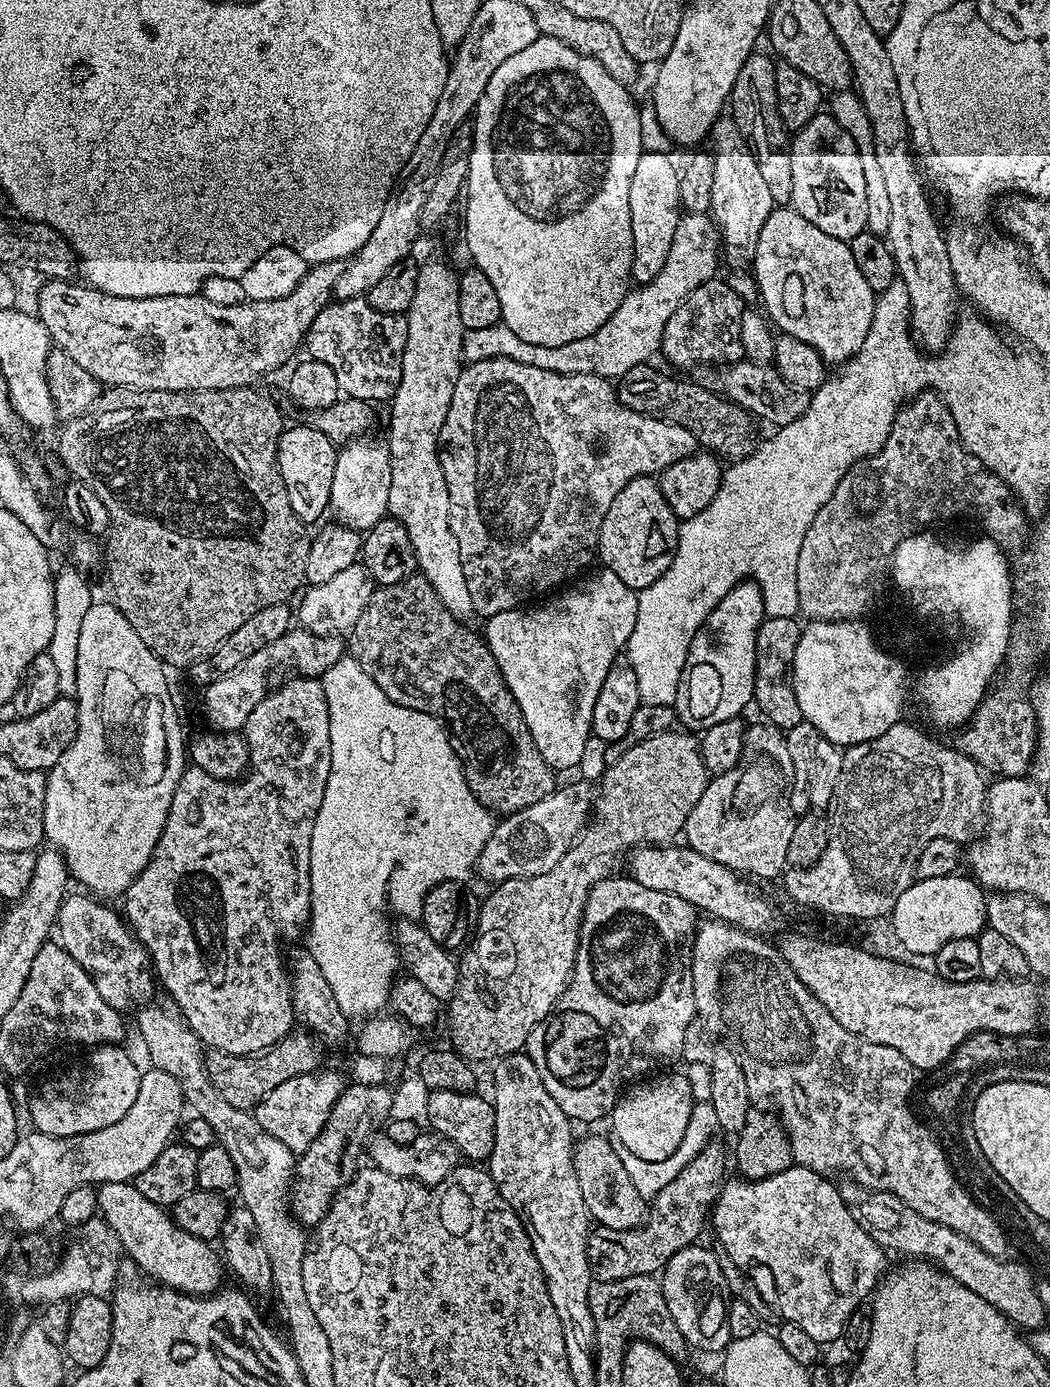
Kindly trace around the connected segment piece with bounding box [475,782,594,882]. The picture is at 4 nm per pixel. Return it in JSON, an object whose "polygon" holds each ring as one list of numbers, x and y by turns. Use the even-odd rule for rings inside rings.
{"polygon":[[577,782,557,787,542,802,534,802,534,806,526,806,517,812,507,813,504,820,493,827,490,838,476,860,475,871,480,872,484,880,499,882,501,880,517,880,518,878,534,878,538,874,546,874,558,863,558,858,570,850,576,837,586,827,594,812,594,788,591,783]]}

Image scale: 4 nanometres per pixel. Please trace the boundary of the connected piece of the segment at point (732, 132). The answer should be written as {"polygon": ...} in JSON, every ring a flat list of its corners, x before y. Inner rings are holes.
{"polygon":[[721,115,719,120,712,123,711,140,714,180,710,192,710,215,722,241,723,255,725,252,734,263,740,264,736,266,748,266,756,258,758,234,762,234,762,226,766,226,766,218,770,218,774,201,758,170,758,162,748,147,747,136,738,130,731,115]]}

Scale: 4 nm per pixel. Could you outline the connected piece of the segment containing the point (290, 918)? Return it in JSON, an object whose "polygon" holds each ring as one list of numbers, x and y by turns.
{"polygon":[[292,676,292,677,291,677,291,678,288,678,288,679,285,679,285,680,288,680,288,681,286,681,286,682,285,682,285,684,284,684,284,685,282,685,282,686,281,686,281,688,276,688,276,687,273,687,273,688,272,688,272,689,271,689,271,691,269,691,269,693,268,693,268,695,266,695,266,696,264,696,264,697,263,697,263,698,262,698,262,702,258,702,258,706,254,706,254,710,250,710,250,714,249,714,249,715,248,715,248,721,247,721,247,722,246,722,246,726,245,726,245,727,244,727,244,731,243,731,243,733,242,733,242,735,243,735,243,738,244,738,244,740,245,740,245,742,246,742,246,743,248,743,248,763,249,763,249,765,250,765,250,767,249,767,249,769,248,769,248,771,247,771,247,773,246,773,246,775,245,775,245,776,244,776,244,777,243,777,243,779,241,779,241,780,240,780,240,781,239,781,239,782,225,782,225,781,222,781,222,780,219,780,219,779,218,779,218,778,214,778,214,777,213,777,213,776,211,776,211,775,210,775,210,774,206,774,206,770,202,770,202,769,201,769,201,768,197,768,197,767,195,767,195,766,188,766,188,767,185,767,185,769,184,769,184,773,183,773,183,774,182,774,182,778,181,778,181,779,180,779,180,781,179,781,179,782,178,782,178,790,174,790,174,802,170,802,170,814,169,814,169,815,168,815,168,817,167,817,167,818,166,818,166,826,165,826,165,827,164,827,164,829,163,829,163,830,162,830,162,834,161,834,161,835,160,835,160,837,159,837,159,838,158,838,158,846,157,846,157,847,156,847,156,849,155,849,155,850,154,850,154,854,153,854,153,855,152,855,152,861,150,861,150,862,149,862,149,864,147,864,147,866,146,866,146,867,145,867,145,868,144,868,144,869,143,869,143,870,142,870,142,874,138,874,138,878,134,878,134,882,133,882,133,883,132,883,132,885,130,885,130,886,129,886,129,887,128,887,128,888,127,888,127,890,125,890,125,892,124,892,124,894,123,894,123,897,122,897,122,903,124,903,124,908,123,908,123,907,122,907,122,912,123,912,123,915,124,915,124,916,125,916,125,917,126,917,126,923,127,923,127,925,128,925,128,927,129,927,129,928,131,928,131,929,132,929,132,931,133,931,133,933,134,933,134,935,135,935,135,937,136,937,136,939,137,939,137,940,139,940,139,941,140,941,140,943,141,943,141,944,143,944,143,946,144,946,144,949,145,949,145,950,146,950,146,951,147,951,147,952,148,952,148,958,149,958,149,960,151,960,151,961,152,961,152,967,153,967,153,969,154,969,154,975,155,975,155,977,156,977,156,979,157,979,157,981,159,981,159,983,160,983,160,984,161,984,161,985,162,985,162,988,163,988,163,991,164,991,164,988,165,988,165,990,166,990,166,991,168,991,168,992,169,992,169,994,170,994,170,995,172,995,172,1000,173,1000,173,1001,172,1001,172,1000,171,1000,171,1003,172,1003,172,1004,173,1004,173,1005,175,1005,175,1007,176,1007,176,1008,177,1008,177,1009,178,1009,178,1011,179,1011,179,1013,180,1013,180,1015,181,1015,181,1016,183,1016,183,1018,184,1018,184,1020,185,1020,185,1022,187,1022,187,1024,188,1024,188,1025,189,1025,189,1026,190,1026,190,1030,194,1030,194,1034,195,1034,195,1035,196,1035,196,1037,198,1037,198,1039,199,1039,199,1040,200,1040,200,1043,201,1043,201,1044,203,1044,203,1045,204,1045,204,1047,205,1047,205,1049,208,1049,208,1050,211,1050,211,1051,214,1051,214,1052,225,1052,225,1053,226,1053,226,1054,234,1054,234,1055,235,1055,235,1056,255,1056,255,1055,257,1055,257,1054,263,1054,263,1053,265,1053,265,1052,267,1052,267,1051,268,1051,268,1049,269,1049,269,1048,272,1048,272,1047,273,1047,273,1046,274,1046,274,1045,275,1045,275,1044,278,1044,278,1043,280,1043,280,1039,282,1039,282,1038,283,1038,283,1036,286,1036,286,1035,288,1035,288,1033,289,1033,289,1032,291,1032,291,1031,293,1031,293,1028,294,1028,294,1017,293,1017,293,1015,292,1015,292,982,291,982,291,980,289,980,289,979,288,979,288,969,287,969,287,967,286,967,286,960,285,960,285,957,284,957,284,956,283,956,283,955,282,955,282,948,281,948,281,952,280,952,280,939,282,939,282,938,283,938,283,936,296,936,296,935,298,935,298,934,299,934,299,932,300,932,300,935,301,935,301,932,302,932,302,929,303,929,303,928,304,928,304,927,305,927,305,925,307,925,307,922,308,922,308,915,309,915,309,914,310,914,310,913,312,913,312,911,311,911,311,910,310,910,310,838,314,838,314,822,315,822,315,821,316,821,316,819,317,819,317,818,318,818,318,810,319,810,319,809,320,809,320,807,321,807,321,806,322,806,322,794,323,794,323,793,324,793,324,791,325,791,325,790,326,790,326,782,327,782,327,781,328,781,328,779,329,779,329,778,330,778,330,710,329,710,329,709,328,709,328,703,327,703,327,702,326,702,326,694,325,694,325,693,324,693,324,686,323,686,323,683,321,683,321,681,320,681,320,680,319,680,319,679,316,679,316,678,313,678,313,677,310,677,310,676]]}

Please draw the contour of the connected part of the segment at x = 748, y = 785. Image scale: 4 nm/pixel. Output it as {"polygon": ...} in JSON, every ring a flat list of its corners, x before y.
{"polygon":[[767,722,759,723,745,727,738,763,726,774,709,779,698,806,686,818,682,836,688,839,687,847,702,854,702,858,710,858,732,872,772,880,788,864,786,850,797,817,792,816,792,804,788,801,788,787,793,787,794,781,784,732]]}

